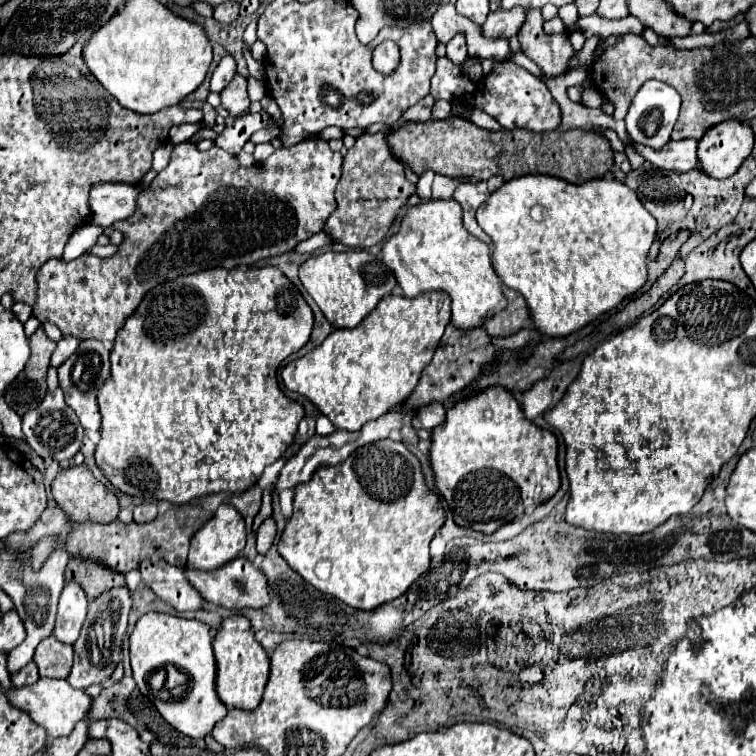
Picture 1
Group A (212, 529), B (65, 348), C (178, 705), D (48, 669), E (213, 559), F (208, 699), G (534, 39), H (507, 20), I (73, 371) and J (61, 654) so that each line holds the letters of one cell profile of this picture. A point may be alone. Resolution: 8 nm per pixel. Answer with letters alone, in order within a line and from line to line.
A E
B
C F
D J
G
H
I

